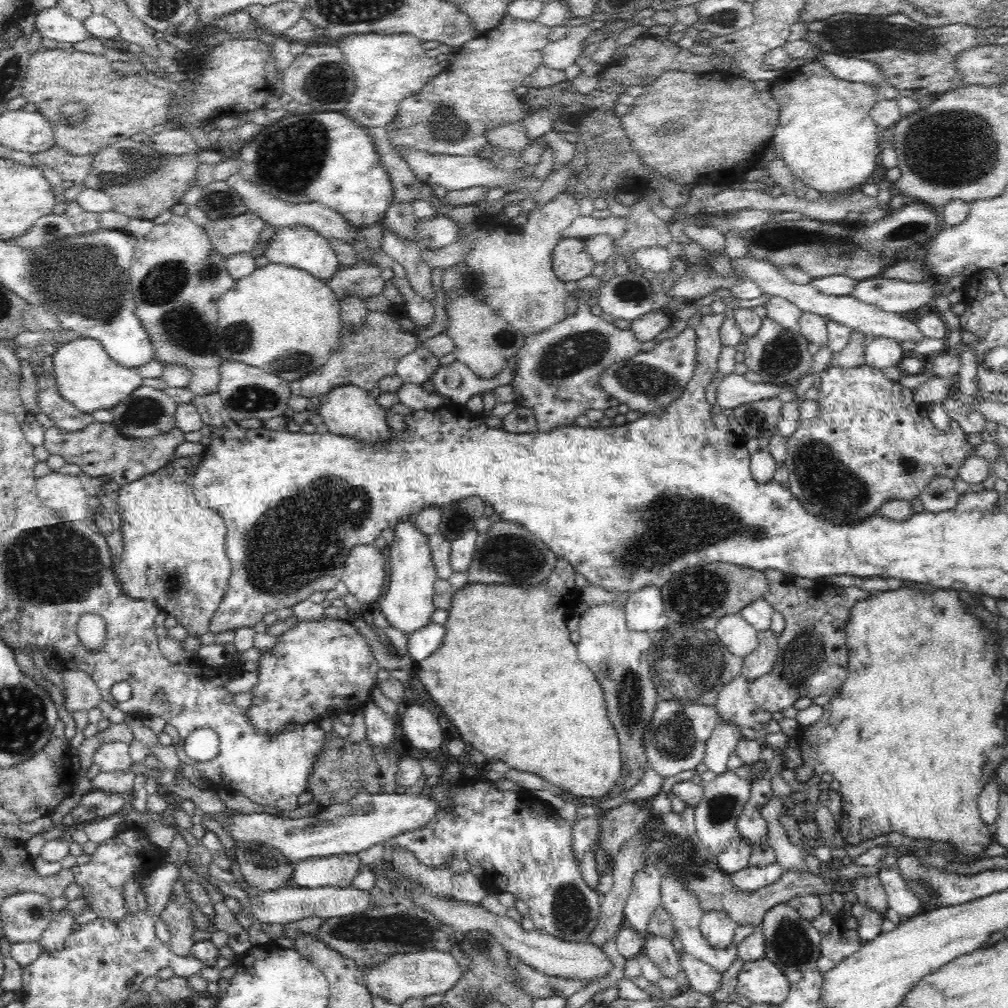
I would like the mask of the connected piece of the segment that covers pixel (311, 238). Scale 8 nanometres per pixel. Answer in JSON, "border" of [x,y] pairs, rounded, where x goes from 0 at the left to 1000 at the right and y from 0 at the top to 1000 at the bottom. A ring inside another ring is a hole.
{"border":[[[283,225],[275,227],[266,239],[262,253],[269,262],[280,262],[296,266],[317,276],[317,279],[328,278],[337,268],[336,258],[323,236],[304,225]]]}

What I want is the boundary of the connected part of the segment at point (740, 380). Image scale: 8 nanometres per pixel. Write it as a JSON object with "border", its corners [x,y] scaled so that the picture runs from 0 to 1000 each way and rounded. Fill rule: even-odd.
{"border":[[[734,371],[718,373],[712,382],[709,399],[716,406],[730,405],[731,403],[771,394],[774,389],[787,387],[789,383],[782,380],[768,382],[766,380],[746,380]]]}

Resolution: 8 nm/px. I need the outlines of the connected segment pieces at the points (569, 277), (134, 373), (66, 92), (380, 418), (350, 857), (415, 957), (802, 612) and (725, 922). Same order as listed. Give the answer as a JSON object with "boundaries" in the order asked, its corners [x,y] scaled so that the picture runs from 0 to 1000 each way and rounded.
{"boundaries":[[[[560,236],[552,242],[548,252],[549,271],[557,281],[572,280],[587,273],[591,263],[580,249],[579,238],[573,236]]],[[[82,334],[63,341],[54,351],[53,369],[55,383],[61,395],[87,411],[93,407],[113,405],[118,399],[127,395],[131,388],[141,383],[143,377],[136,366],[120,364],[115,358],[110,357],[97,337]]],[[[40,45],[38,50],[29,56],[27,70],[22,80],[21,94],[30,103],[35,103],[37,110],[50,120],[55,143],[73,155],[94,155],[101,147],[113,141],[125,139],[137,131],[142,132],[147,127],[162,123],[164,107],[171,94],[163,87],[152,85],[138,73],[126,73],[126,76],[122,77],[114,75],[105,56],[82,53],[73,47],[48,49]]],[[[334,382],[333,385],[325,387],[317,393],[318,402],[314,404],[313,409],[320,415],[321,427],[340,434],[353,434],[357,438],[374,438],[388,434],[391,429],[383,413],[385,409],[369,393],[365,393],[365,388],[355,385],[353,382]]],[[[353,846],[302,852],[292,857],[290,877],[307,882],[347,880],[358,857]]],[[[415,942],[389,946],[377,957],[362,961],[360,967],[370,990],[378,990],[385,996],[397,998],[405,990],[421,991],[429,986],[442,984],[456,972],[457,960],[446,945],[438,942]]],[[[764,576],[759,594],[776,609],[780,620],[771,630],[774,645],[766,665],[743,680],[743,689],[751,700],[767,708],[786,701],[794,692],[808,693],[832,686],[842,666],[839,625],[844,603],[863,590],[847,581],[830,582],[814,577],[808,582],[795,583],[786,576]]],[[[704,904],[696,908],[693,922],[706,938],[707,942],[715,942],[728,935],[729,921],[726,912],[718,904]]]]}

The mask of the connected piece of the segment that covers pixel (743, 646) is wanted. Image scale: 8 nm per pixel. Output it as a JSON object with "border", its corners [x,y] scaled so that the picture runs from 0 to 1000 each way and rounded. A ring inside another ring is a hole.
{"border":[[[734,608],[716,610],[709,621],[709,626],[719,645],[736,655],[748,647],[752,639],[752,626],[744,621]]]}

